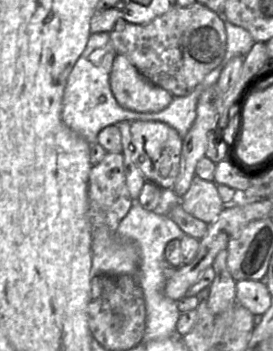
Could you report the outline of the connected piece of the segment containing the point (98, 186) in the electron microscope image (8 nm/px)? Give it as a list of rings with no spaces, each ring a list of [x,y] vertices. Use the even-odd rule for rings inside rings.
[[[107,152],[103,160],[89,173],[88,198],[105,212],[114,213],[121,221],[132,206],[126,185],[122,153]]]

